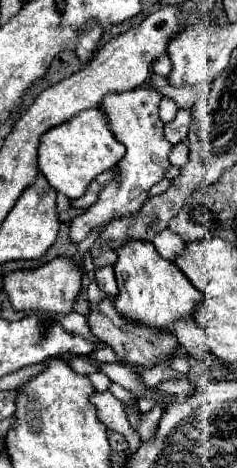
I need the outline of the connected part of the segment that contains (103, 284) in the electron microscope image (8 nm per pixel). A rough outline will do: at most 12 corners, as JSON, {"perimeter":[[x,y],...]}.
{"perimeter":[[113,266],[95,267],[99,288],[109,296],[119,293]]}

